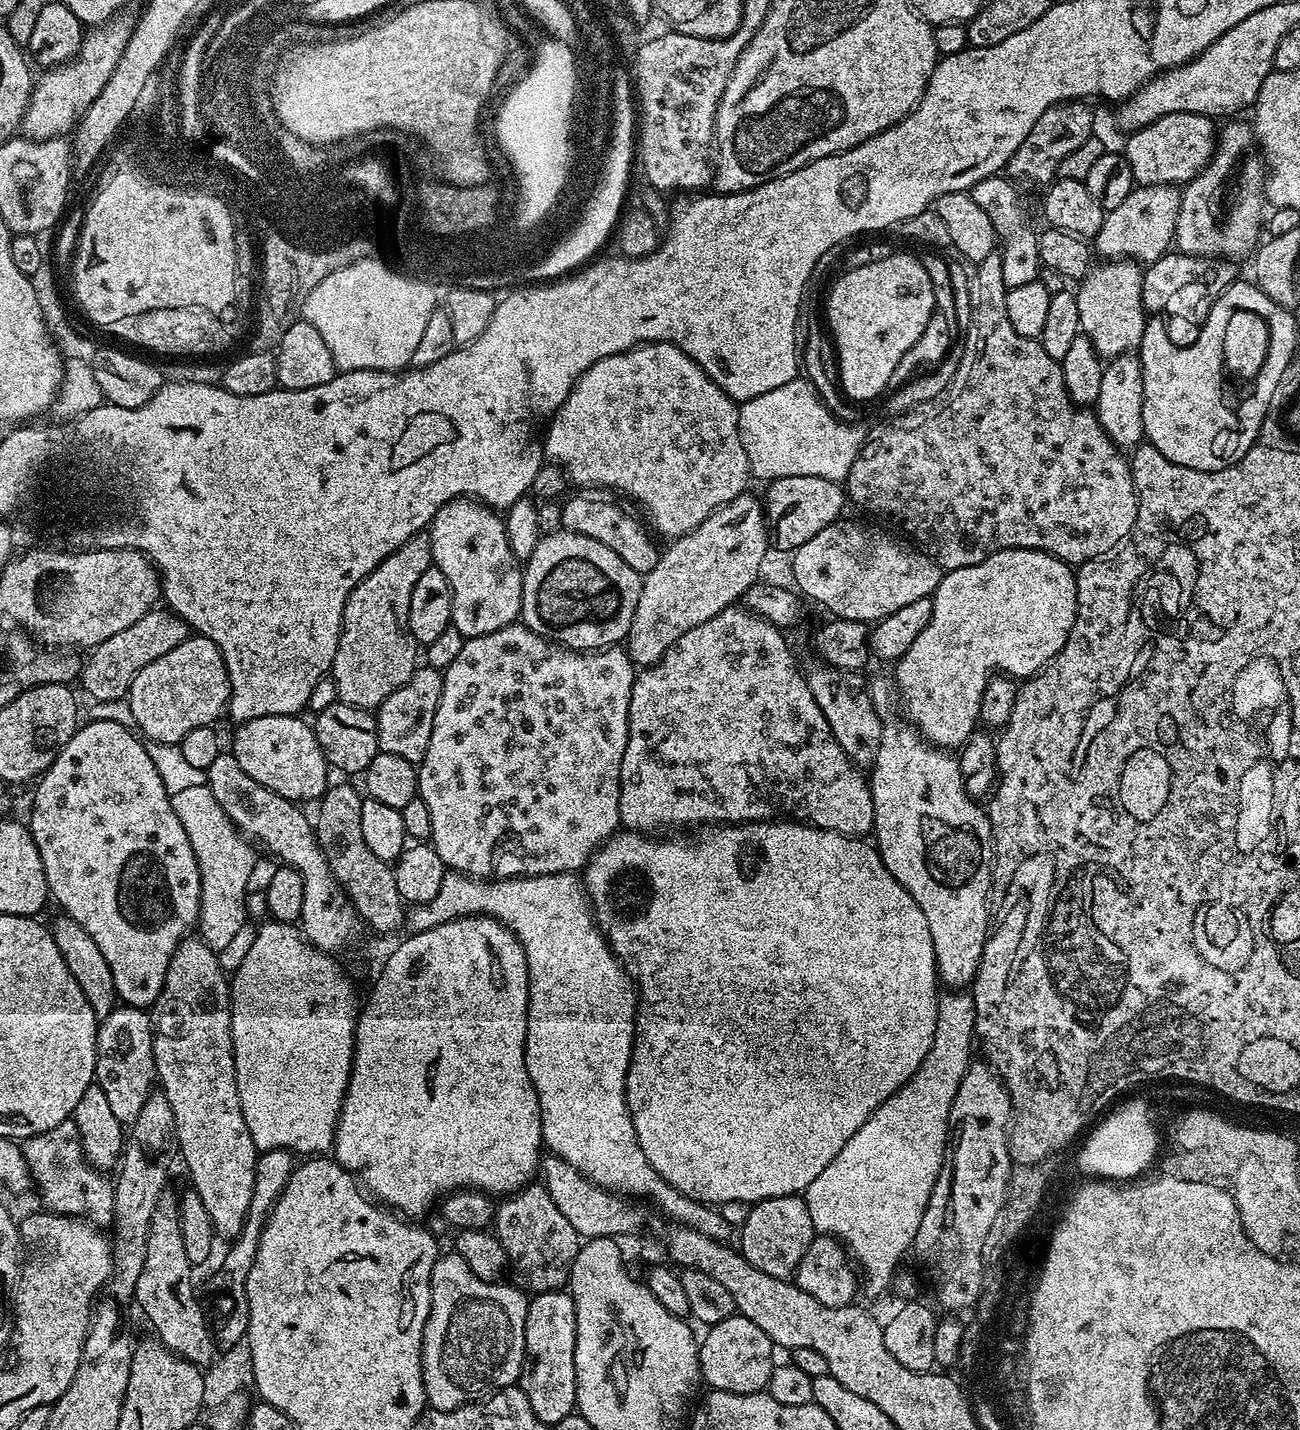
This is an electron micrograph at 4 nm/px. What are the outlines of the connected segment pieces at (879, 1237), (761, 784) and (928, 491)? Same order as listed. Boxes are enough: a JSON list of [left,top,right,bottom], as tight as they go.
[[802,990,976,1296],[620,606,874,838],[846,251,1136,570]]

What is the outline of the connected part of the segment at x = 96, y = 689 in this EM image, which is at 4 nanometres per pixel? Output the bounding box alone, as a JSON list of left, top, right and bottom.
[78,610,190,701]

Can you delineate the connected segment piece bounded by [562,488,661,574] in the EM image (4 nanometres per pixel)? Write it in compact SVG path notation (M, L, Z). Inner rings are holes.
M590 488L577 492L580 492L577 496L569 495L563 501L563 531L582 534L586 538L602 542L602 546L610 546L610 550L614 550L614 554L618 554L618 558L622 558L622 562L626 562L626 566L630 566L635 572L643 574L654 570L654 566L660 561L661 549L656 548L652 541L653 533L649 525L643 519L640 521L630 509L623 508L619 499L611 500L608 497L611 495L605 494L601 489Z

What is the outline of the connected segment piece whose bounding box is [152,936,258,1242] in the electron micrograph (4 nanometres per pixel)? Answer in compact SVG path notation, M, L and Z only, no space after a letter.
M188 936L177 946L166 970L164 988L154 1005L152 1049L156 1079L170 1102L170 1110L174 1110L178 1156L188 1167L191 1191L202 1198L202 1206L210 1213L217 1237L232 1242L239 1236L250 1210L258 1150L254 1138L250 1138L250 1130L246 1130L246 1118L242 1118L242 1106L238 1102L232 1049L232 994L229 977L226 972L224 976L220 960L201 938Z

